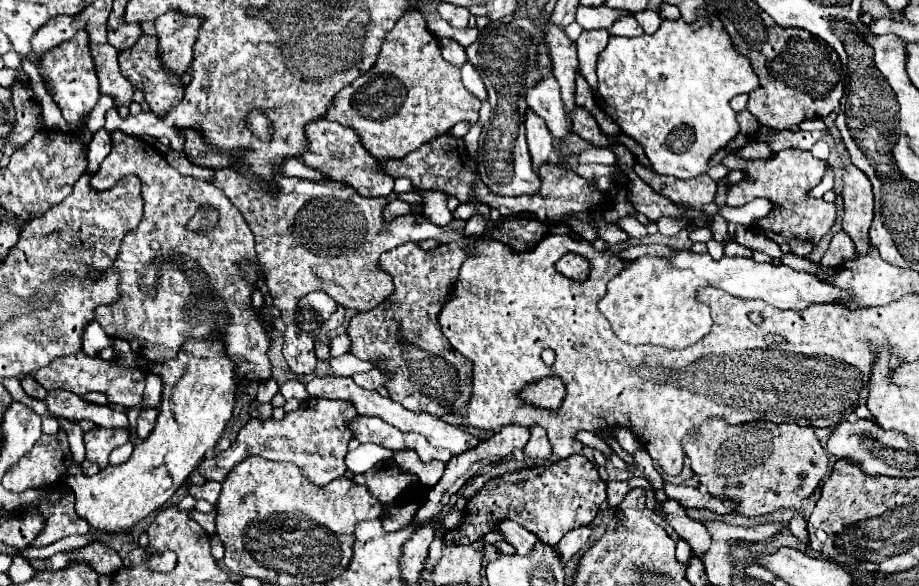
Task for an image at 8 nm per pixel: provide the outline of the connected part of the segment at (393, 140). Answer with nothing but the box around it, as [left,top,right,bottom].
[327,10,479,160]

